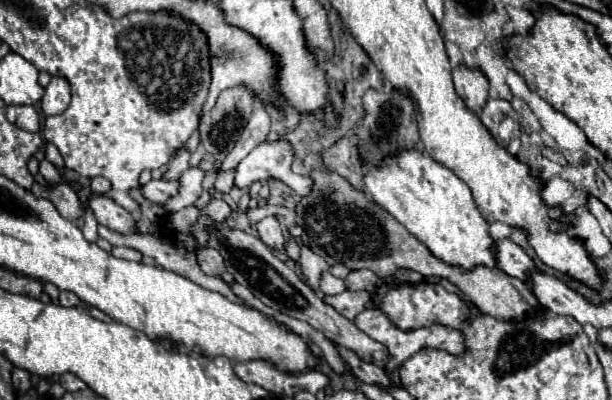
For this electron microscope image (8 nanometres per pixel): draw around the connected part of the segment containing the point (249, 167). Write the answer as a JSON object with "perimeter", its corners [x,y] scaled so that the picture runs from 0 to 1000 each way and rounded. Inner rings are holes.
{"perimeter":[[[466,350],[430,355],[384,420],[384,465],[407,470],[413,455],[433,455],[440,445],[462,450],[489,490],[508,485],[511,450],[502,440],[485,440],[475,430],[479,375]]]}

